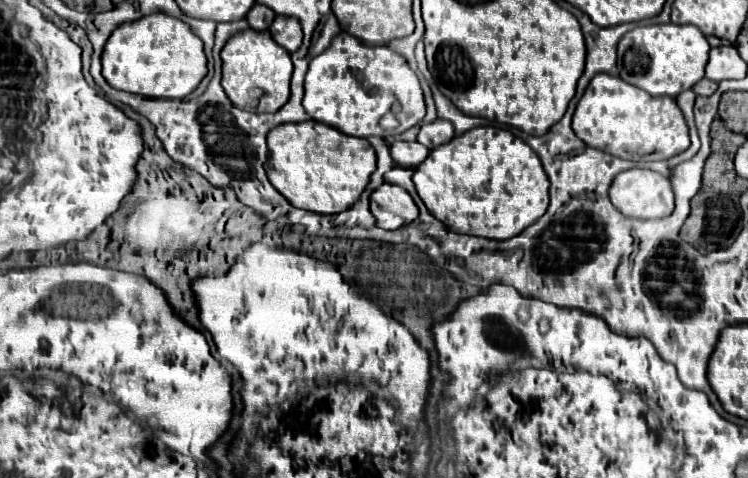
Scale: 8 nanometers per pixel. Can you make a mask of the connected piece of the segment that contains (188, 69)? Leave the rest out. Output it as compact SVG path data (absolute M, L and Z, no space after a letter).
M158 12L118 26L106 42L106 52L102 54L102 76L106 82L116 90L146 98L182 100L196 90L206 74L208 66L202 40L186 22Z

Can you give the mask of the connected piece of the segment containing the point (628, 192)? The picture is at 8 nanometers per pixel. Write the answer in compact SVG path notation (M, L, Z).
M630 168L620 172L612 182L610 200L620 212L624 212L624 216L632 218L664 218L674 212L674 192L670 180L658 172L644 168Z

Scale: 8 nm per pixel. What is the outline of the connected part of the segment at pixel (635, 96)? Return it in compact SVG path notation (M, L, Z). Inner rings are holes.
M598 74L588 84L576 106L572 130L588 146L636 162L646 158L668 160L690 146L688 126L676 100L666 96L652 98L648 92L642 92L640 88L634 88L622 78L610 74Z

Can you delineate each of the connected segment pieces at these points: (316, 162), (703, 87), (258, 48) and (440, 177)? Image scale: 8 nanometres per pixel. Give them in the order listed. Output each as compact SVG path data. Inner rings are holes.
M314 120L276 126L268 134L268 150L266 172L274 188L292 206L318 214L348 210L360 198L370 182L370 174L376 170L376 152L368 140L346 136Z
M702 78L698 84L694 84L692 90L694 90L698 96L710 96L710 94L716 92L716 88L718 88L716 82L712 82L712 80L708 80L708 78Z
M244 30L234 34L222 48L222 86L234 106L248 112L276 112L290 98L292 60L286 48L278 46L270 32Z
M492 126L477 127L454 136L448 144L438 146L436 150L430 150L428 158L414 170L414 184L416 184L416 192L422 198L422 202L426 204L426 208L430 210L430 214L434 218L438 218L440 222L444 222L450 230L458 232L458 234L472 234L472 236L484 236L484 238L492 238L492 240L506 240L512 238L514 234L520 234L524 228L528 228L530 224L534 224L548 208L548 176L538 160L538 156L534 154L534 150L530 150L530 146L526 142L522 142L520 138L516 138L512 132L502 130L502 128L492 128Z

